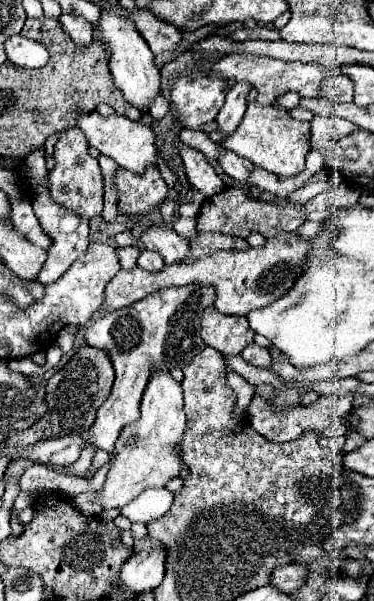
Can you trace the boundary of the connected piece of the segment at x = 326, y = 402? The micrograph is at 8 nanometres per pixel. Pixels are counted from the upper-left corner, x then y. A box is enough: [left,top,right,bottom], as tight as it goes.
[248,394,352,442]

